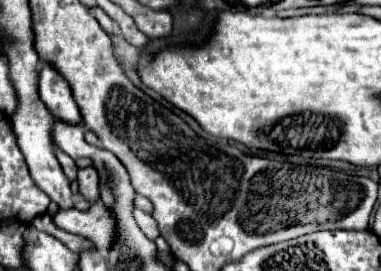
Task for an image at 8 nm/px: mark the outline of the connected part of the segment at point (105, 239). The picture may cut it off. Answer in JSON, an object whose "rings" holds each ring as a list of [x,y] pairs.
{"rings":[[[100,197],[91,204],[89,211],[58,211],[53,215],[53,221],[59,229],[91,239],[99,251],[107,251],[115,236],[115,218]]]}

